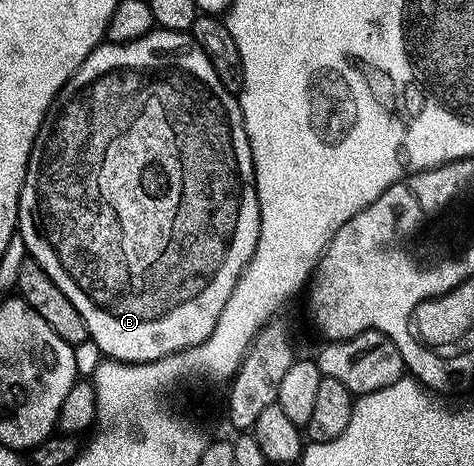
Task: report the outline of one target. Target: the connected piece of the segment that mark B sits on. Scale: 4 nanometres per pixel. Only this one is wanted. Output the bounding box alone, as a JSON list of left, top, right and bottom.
[16,27,260,364]

